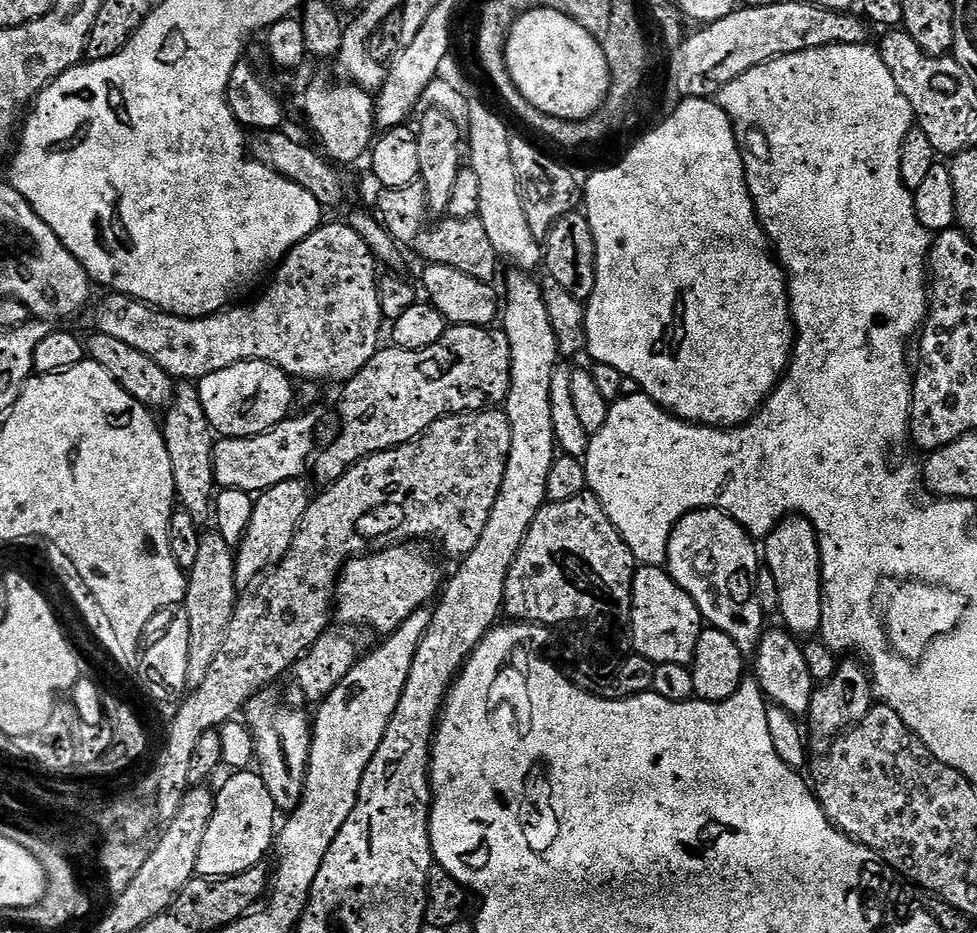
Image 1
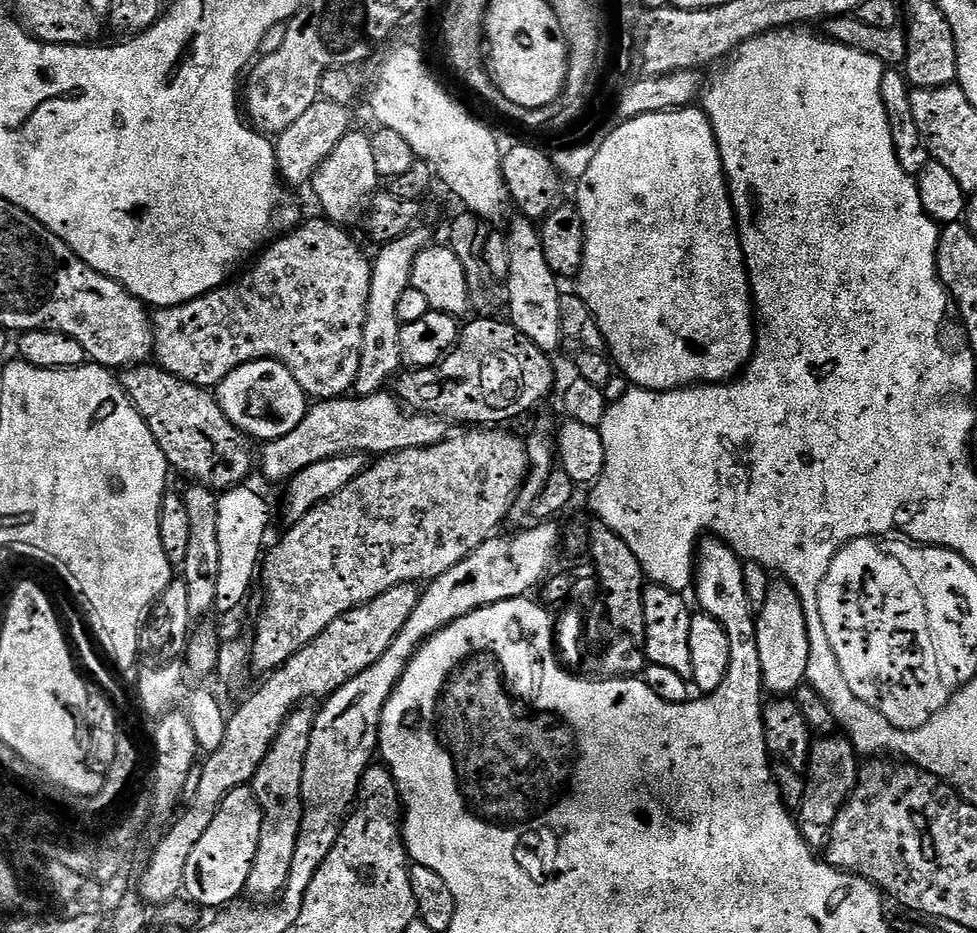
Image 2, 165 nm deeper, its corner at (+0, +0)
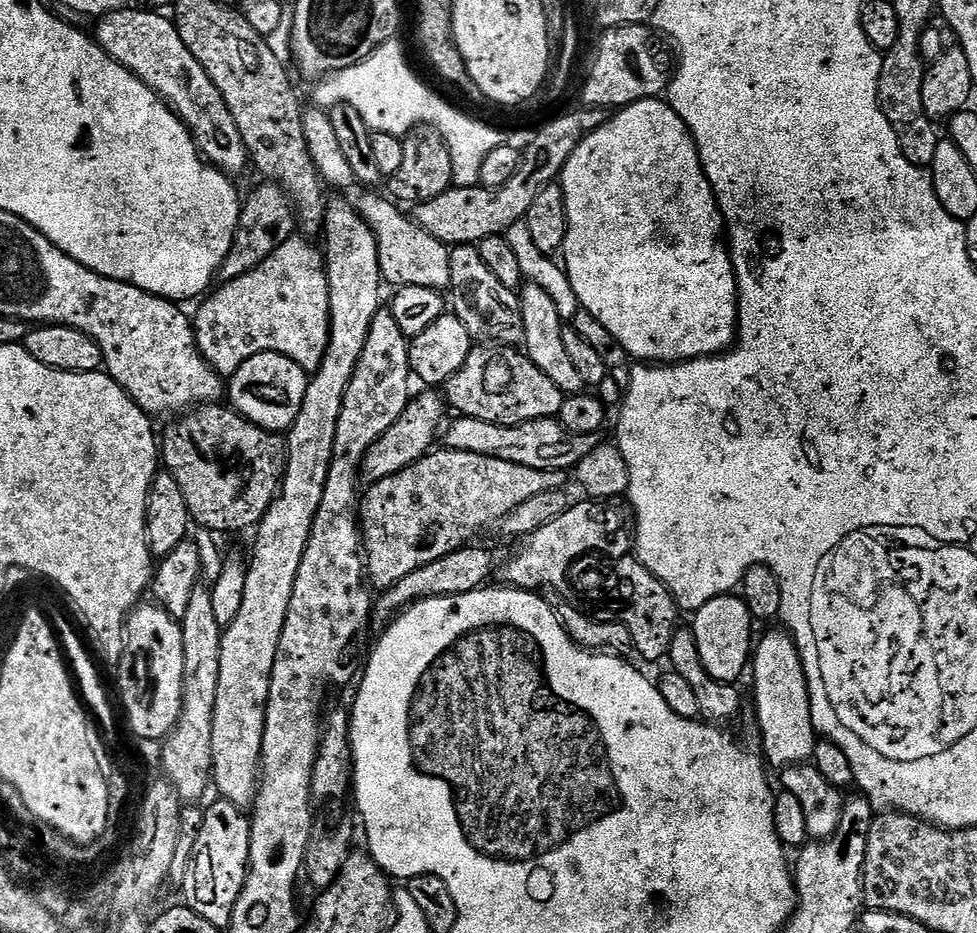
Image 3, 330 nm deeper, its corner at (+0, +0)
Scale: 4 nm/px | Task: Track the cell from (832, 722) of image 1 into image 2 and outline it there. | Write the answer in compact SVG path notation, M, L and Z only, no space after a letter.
M825 735L812 745L812 759L806 774L804 802L799 809L799 812L801 811L799 825L804 841L813 850L824 850L829 847L832 828L848 805L848 801L852 799L852 794L856 791L856 781L860 779L861 757L852 741L841 736Z

